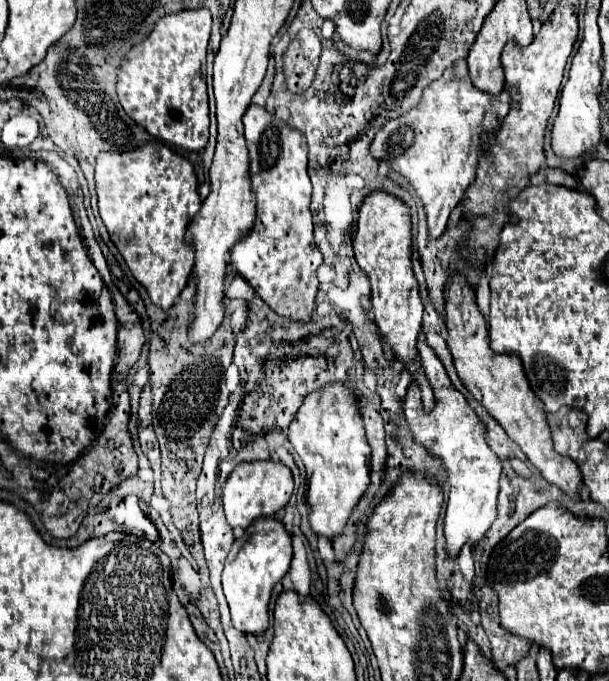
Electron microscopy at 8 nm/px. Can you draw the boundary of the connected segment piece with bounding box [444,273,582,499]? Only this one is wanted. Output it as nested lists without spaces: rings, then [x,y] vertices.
[[[454,273],[448,277],[448,283],[444,287],[444,299],[446,299],[448,349],[454,357],[458,377],[468,389],[468,393],[504,427],[506,435],[514,443],[518,443],[518,447],[524,451],[524,455],[530,459],[530,463],[542,473],[542,477],[548,483],[556,485],[572,499],[580,499],[582,475],[574,461],[554,451],[552,433],[550,427],[546,427],[544,407],[542,403],[538,403],[538,397],[530,391],[528,379],[522,369],[522,361],[518,359],[518,355],[502,355],[490,349],[488,323],[478,309],[474,287],[466,281],[464,275]]]

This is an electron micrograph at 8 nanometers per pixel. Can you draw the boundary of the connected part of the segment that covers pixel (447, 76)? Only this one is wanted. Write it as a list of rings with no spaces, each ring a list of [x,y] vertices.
[[[460,59],[424,89],[416,107],[398,119],[390,119],[378,131],[370,153],[380,161],[388,161],[418,191],[424,201],[430,237],[438,237],[446,229],[450,213],[476,177],[480,133],[498,131],[514,101],[518,101],[516,85],[504,85],[500,95],[484,93],[472,85],[466,59]]]

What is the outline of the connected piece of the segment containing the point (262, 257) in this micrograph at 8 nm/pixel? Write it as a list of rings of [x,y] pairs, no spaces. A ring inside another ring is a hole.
[[[250,105],[244,113],[244,133],[250,151],[250,175],[252,189],[258,199],[256,221],[254,227],[232,247],[232,265],[236,271],[254,287],[254,291],[282,317],[294,321],[310,319],[314,311],[314,299],[318,291],[318,267],[322,265],[322,253],[314,243],[314,227],[312,227],[312,183],[308,179],[308,145],[304,135],[278,119],[274,113],[268,113],[262,105]]]

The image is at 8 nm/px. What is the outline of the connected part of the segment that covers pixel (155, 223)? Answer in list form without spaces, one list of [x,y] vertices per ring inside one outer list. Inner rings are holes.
[[[160,141],[144,143],[126,153],[102,153],[96,157],[96,193],[98,193],[98,209],[100,217],[124,257],[132,275],[146,287],[150,299],[162,307],[172,307],[174,299],[180,295],[182,287],[188,283],[188,275],[194,265],[194,245],[190,245],[184,235],[200,211],[202,199],[198,195],[198,181],[194,173],[194,165],[188,157],[176,153],[170,145]]]

